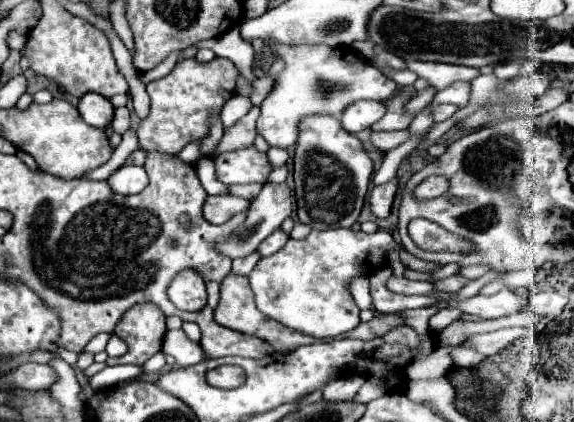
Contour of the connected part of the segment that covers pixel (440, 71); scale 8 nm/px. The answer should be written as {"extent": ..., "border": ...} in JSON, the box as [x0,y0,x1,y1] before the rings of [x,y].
{"extent":[407,62,479,90],"border":[[[407,62],[407,68],[419,74],[419,78],[425,78],[429,84],[433,84],[437,90],[447,88],[449,84],[457,80],[471,82],[479,76],[477,68],[471,66],[455,66],[455,64],[443,64],[443,62]]]}

